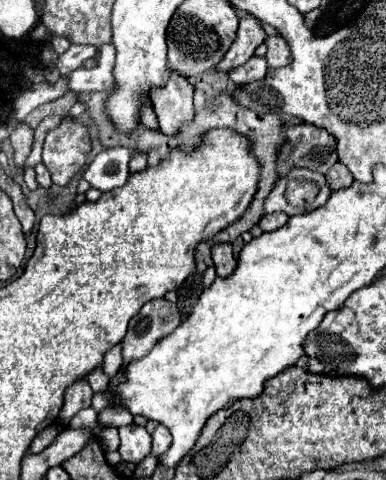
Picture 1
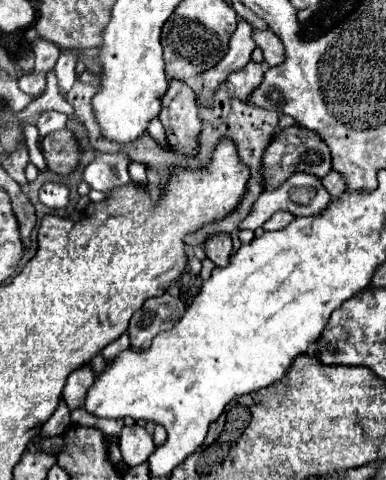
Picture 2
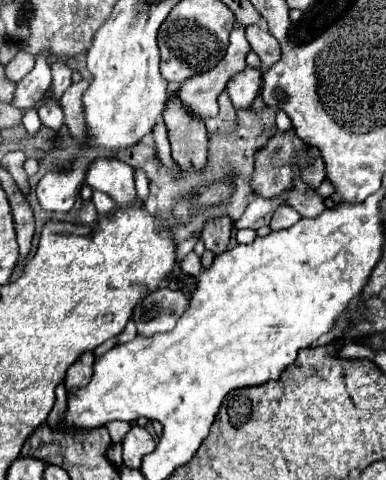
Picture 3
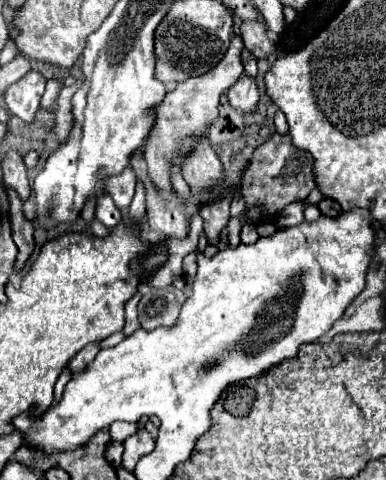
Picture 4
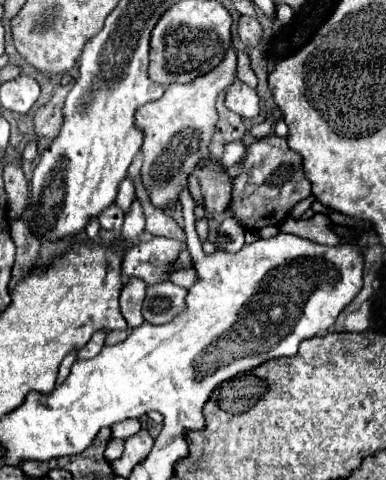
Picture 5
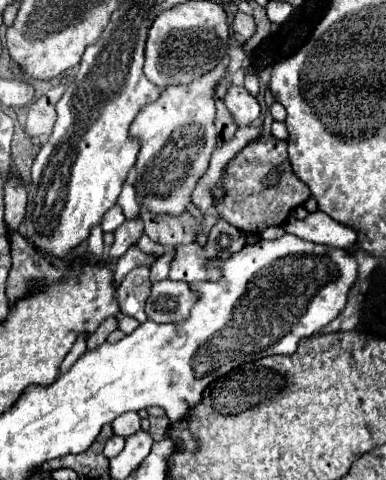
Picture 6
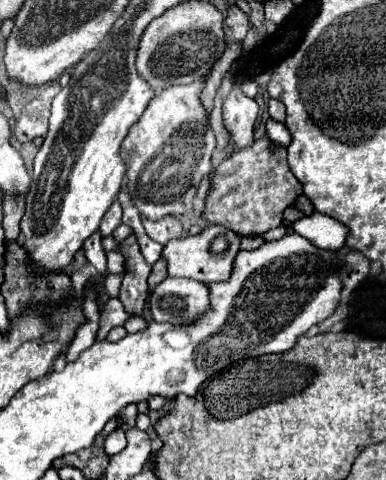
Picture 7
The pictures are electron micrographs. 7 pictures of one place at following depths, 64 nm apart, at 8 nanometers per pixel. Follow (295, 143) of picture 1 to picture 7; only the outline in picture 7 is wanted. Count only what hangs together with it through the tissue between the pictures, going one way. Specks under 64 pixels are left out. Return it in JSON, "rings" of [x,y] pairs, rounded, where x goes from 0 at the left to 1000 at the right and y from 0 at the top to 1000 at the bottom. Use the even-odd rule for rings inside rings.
{"rings":[[[674,288],[663,292],[653,304],[606,317],[601,325],[591,325],[549,363],[549,388],[539,396],[534,408],[534,425],[523,438],[523,458],[534,458],[539,467],[565,467],[565,471],[585,471],[591,479],[611,483],[617,492],[663,492],[663,488],[684,488],[715,471],[731,467],[731,438],[756,429],[762,413],[782,404],[777,379],[767,375],[767,367],[751,358],[746,338],[741,338],[741,308],[715,308],[710,317],[699,313],[699,292],[694,288]]]}

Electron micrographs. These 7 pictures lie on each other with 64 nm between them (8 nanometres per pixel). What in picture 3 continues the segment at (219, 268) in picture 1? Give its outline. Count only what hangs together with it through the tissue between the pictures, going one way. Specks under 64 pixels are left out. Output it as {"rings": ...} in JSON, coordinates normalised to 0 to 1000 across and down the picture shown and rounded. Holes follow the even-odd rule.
{"rings":[[[596,450],[544,454],[523,475],[523,504],[534,508],[539,521],[549,521],[554,529],[570,529],[570,525],[580,525],[591,517],[596,475],[601,475]]]}

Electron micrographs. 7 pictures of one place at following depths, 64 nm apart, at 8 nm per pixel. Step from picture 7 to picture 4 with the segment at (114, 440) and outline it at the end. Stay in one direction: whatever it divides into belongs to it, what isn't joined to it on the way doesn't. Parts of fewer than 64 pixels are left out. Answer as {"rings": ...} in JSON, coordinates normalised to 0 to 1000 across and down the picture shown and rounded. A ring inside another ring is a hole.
{"rings":[[[285,921],[280,938],[275,938],[275,958],[285,967],[311,967],[316,963],[316,925],[311,921]]]}

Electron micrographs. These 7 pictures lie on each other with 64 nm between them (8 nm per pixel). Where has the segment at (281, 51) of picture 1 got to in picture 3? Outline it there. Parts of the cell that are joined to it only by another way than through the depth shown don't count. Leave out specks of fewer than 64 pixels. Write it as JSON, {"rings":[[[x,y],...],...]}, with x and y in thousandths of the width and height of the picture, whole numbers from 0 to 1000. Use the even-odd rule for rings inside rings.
{"rings":[[[663,50],[637,54],[637,83],[653,108],[663,108],[668,121],[679,125],[679,138],[705,138],[725,121],[725,92],[694,67],[694,58],[679,58]]]}

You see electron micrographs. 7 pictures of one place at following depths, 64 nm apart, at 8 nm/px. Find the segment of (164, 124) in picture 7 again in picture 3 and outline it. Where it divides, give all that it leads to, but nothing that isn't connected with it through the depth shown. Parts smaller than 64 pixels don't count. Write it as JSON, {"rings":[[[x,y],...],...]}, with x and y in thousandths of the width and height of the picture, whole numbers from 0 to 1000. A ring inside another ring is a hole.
{"rings":[[[606,58],[601,71],[596,71],[596,96],[591,96],[591,104],[585,104],[585,117],[580,117],[549,146],[539,146],[539,150],[528,150],[528,154],[513,154],[513,158],[497,158],[497,163],[487,163],[487,167],[472,171],[472,179],[456,188],[456,200],[466,204],[466,213],[472,213],[477,221],[492,225],[492,238],[497,238],[503,246],[528,250],[528,246],[539,246],[539,242],[560,242],[560,238],[565,238],[565,200],[570,200],[570,192],[585,183],[591,167],[596,167],[606,154],[617,154],[617,150],[627,150],[627,146],[637,142],[632,121],[637,121],[642,108],[648,108],[648,92],[642,92],[642,83],[637,83],[637,75],[632,75],[632,58]]]}

